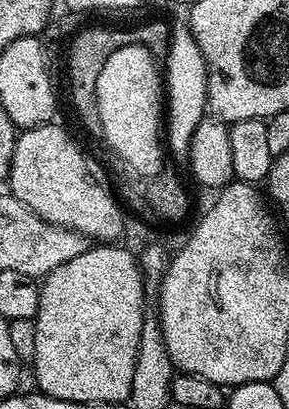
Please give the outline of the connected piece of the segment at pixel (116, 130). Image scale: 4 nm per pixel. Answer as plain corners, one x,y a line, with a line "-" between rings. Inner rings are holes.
130,44
128,46
118,47
109,59
106,60
106,63
103,64
102,71
99,72
97,89
96,89
96,99
98,105
98,114
99,118
102,119
102,141
109,145
112,148
111,152
115,155
123,155
128,163
133,165
135,171
139,172
148,172
155,173
156,169
162,165
162,158
160,158
160,151
162,147
162,69
156,66
158,63
157,58
153,56
151,50
147,49
142,44

